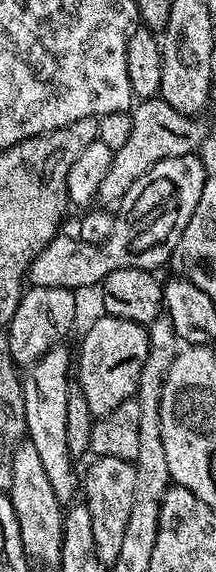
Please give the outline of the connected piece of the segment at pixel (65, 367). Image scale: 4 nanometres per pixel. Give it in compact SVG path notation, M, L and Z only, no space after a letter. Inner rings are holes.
M55 346L52 350L48 350L48 354L44 354L44 358L40 358L25 369L22 393L24 394L27 437L32 442L32 446L36 446L36 454L40 454L44 471L48 473L48 483L51 484L52 491L55 492L58 501L66 506L77 497L74 496L77 492L79 495L80 476L79 473L78 476L74 473L76 460L68 450L68 394L72 387L72 352L62 347L66 346Z

